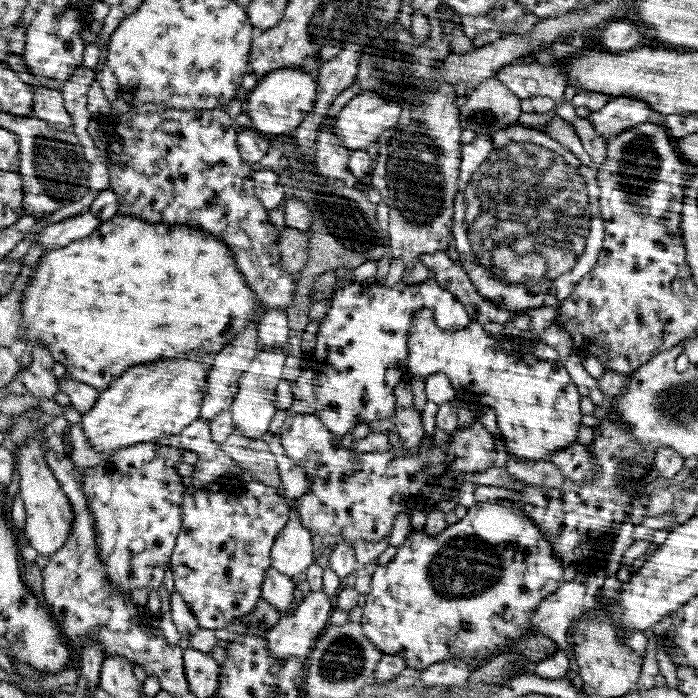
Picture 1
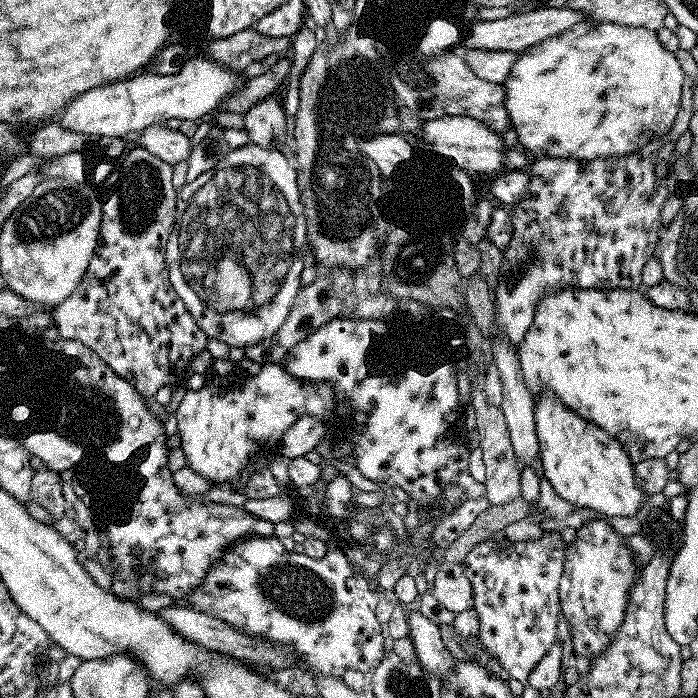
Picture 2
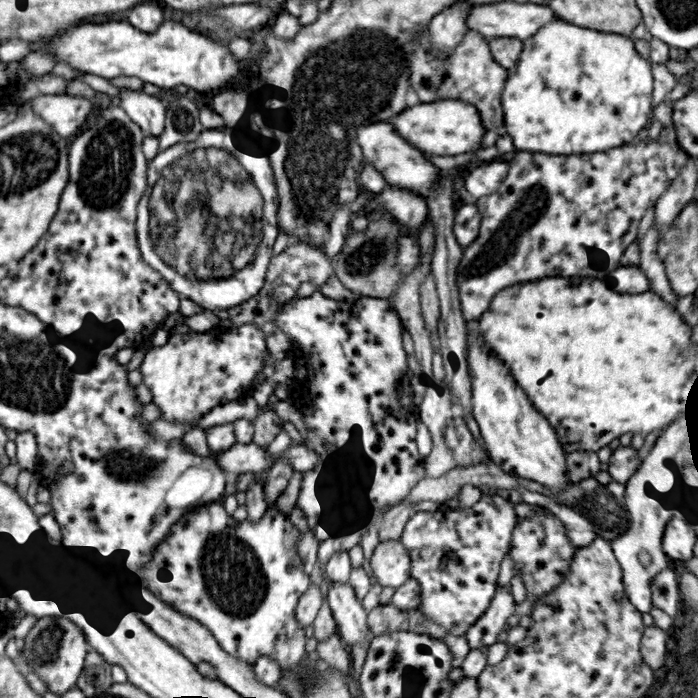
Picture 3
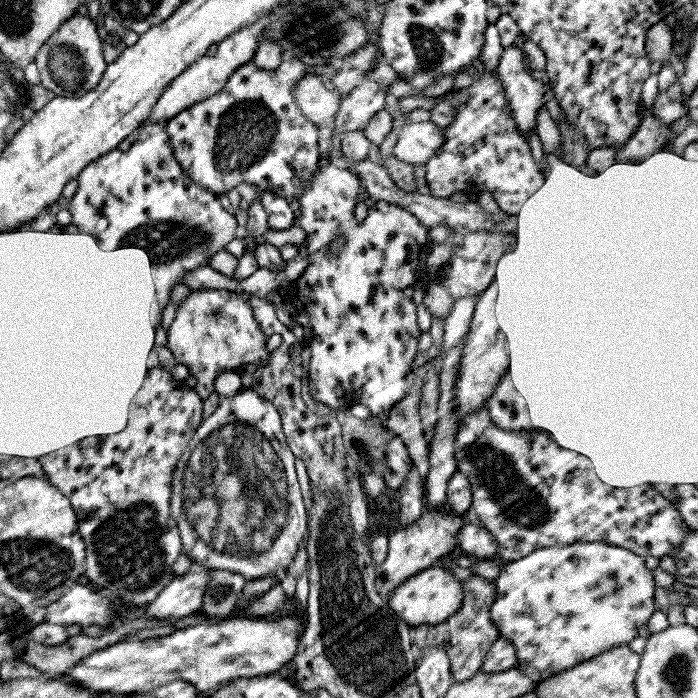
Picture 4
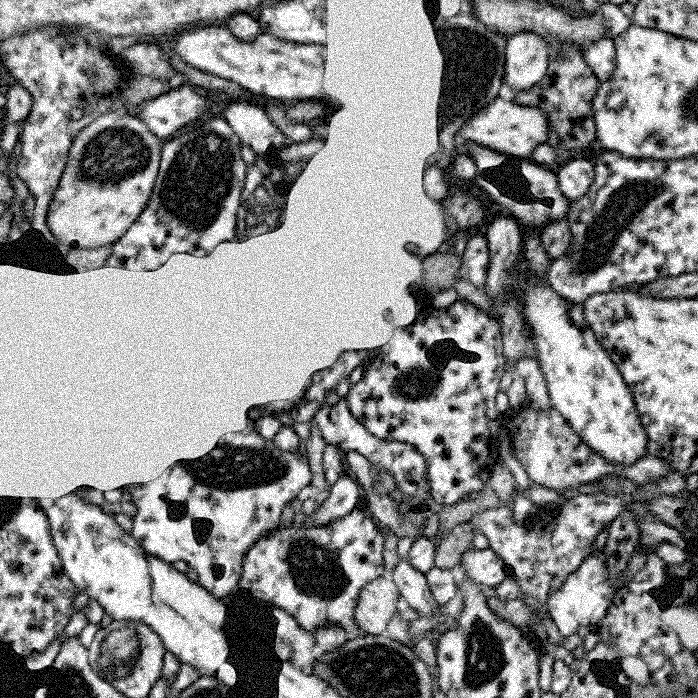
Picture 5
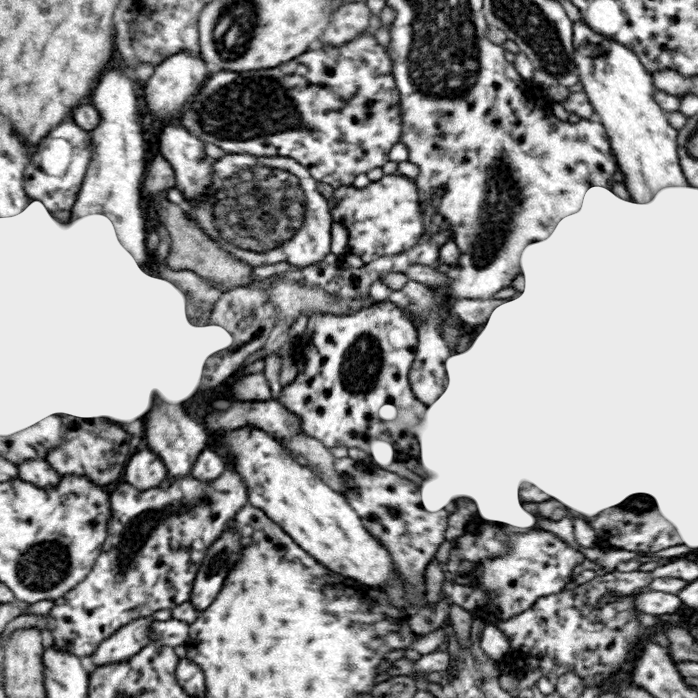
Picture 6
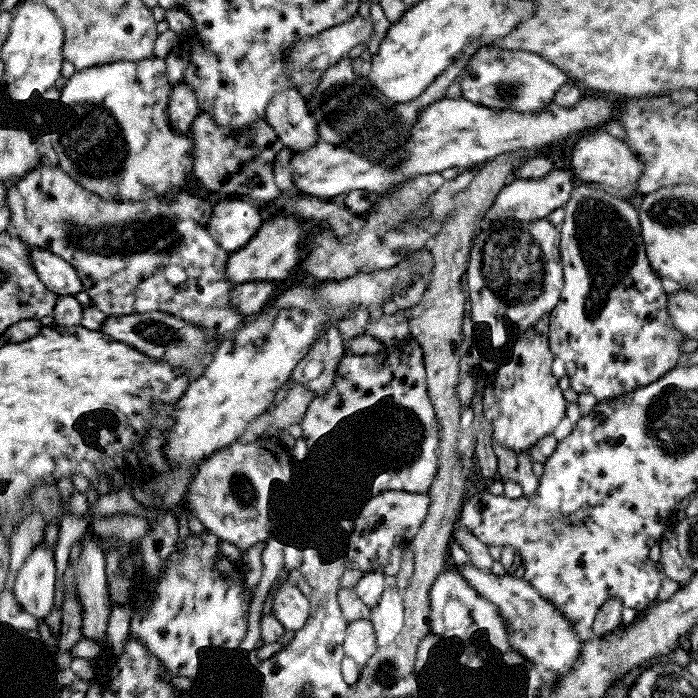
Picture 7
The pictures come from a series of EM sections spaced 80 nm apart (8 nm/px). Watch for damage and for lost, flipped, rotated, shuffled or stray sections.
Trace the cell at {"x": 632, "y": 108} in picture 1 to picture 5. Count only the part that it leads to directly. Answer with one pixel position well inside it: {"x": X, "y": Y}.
{"x": 249, "y": 123}

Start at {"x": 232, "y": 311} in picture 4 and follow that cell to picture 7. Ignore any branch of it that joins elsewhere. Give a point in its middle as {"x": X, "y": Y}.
{"x": 522, "y": 401}

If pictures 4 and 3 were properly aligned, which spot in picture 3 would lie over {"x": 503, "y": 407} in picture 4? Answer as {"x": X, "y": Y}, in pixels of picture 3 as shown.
{"x": 503, "y": 311}

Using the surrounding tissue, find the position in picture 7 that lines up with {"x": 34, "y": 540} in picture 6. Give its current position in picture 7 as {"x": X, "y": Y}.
{"x": 116, "y": 118}

